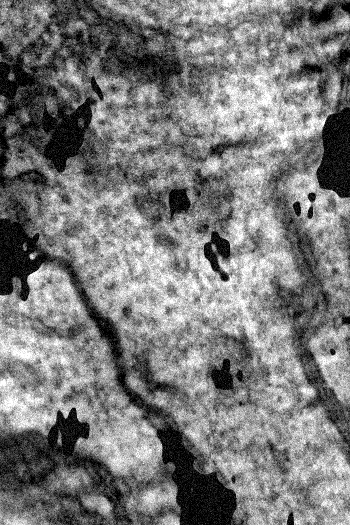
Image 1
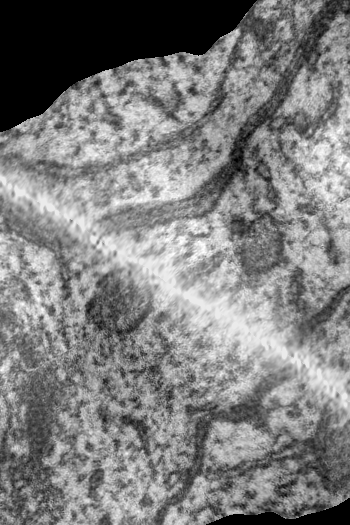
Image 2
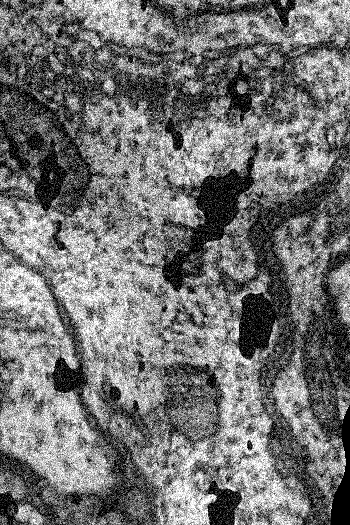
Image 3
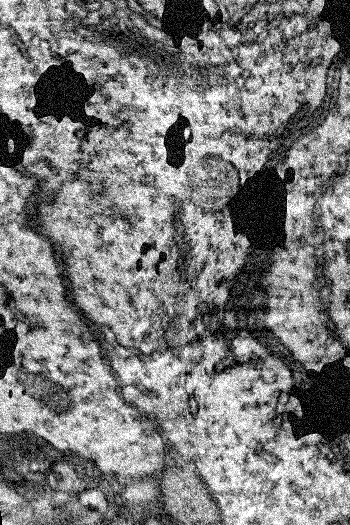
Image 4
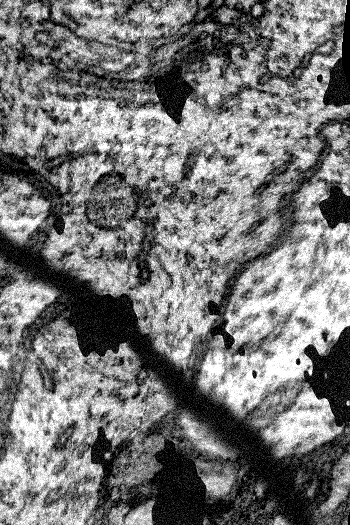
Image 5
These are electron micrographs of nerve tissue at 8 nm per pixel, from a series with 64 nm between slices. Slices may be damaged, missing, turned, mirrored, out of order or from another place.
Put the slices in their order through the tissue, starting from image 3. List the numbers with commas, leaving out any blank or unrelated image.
3, 1, 5, 4, 2

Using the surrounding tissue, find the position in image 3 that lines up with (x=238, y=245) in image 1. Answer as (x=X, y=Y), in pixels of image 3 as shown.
(x=207, y=281)

